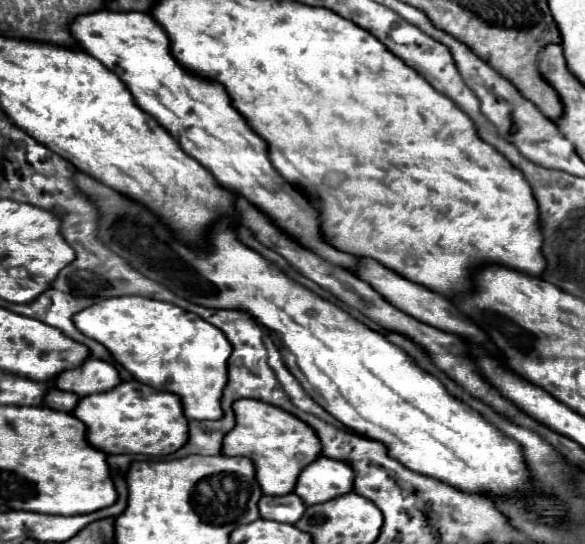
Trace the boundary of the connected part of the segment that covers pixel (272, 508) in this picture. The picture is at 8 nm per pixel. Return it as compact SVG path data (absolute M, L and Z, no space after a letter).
M287 493L281 497L269 497L263 495L259 501L259 511L263 519L271 519L271 521L279 521L279 523L297 523L301 519L301 515L305 513L307 505L295 495L295 493Z

